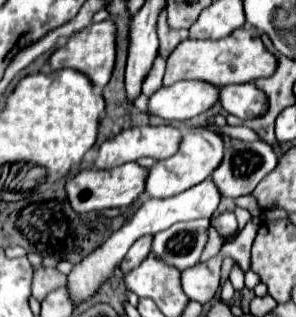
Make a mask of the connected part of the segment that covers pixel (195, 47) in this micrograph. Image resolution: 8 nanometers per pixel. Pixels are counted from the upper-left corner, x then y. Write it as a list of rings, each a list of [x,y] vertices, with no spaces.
[[[245,24],[227,38],[221,40],[183,40],[167,58],[167,70],[163,86],[171,86],[179,80],[205,80],[217,86],[255,82],[259,78],[273,76],[277,70],[277,56],[271,54],[261,42],[261,33]]]

